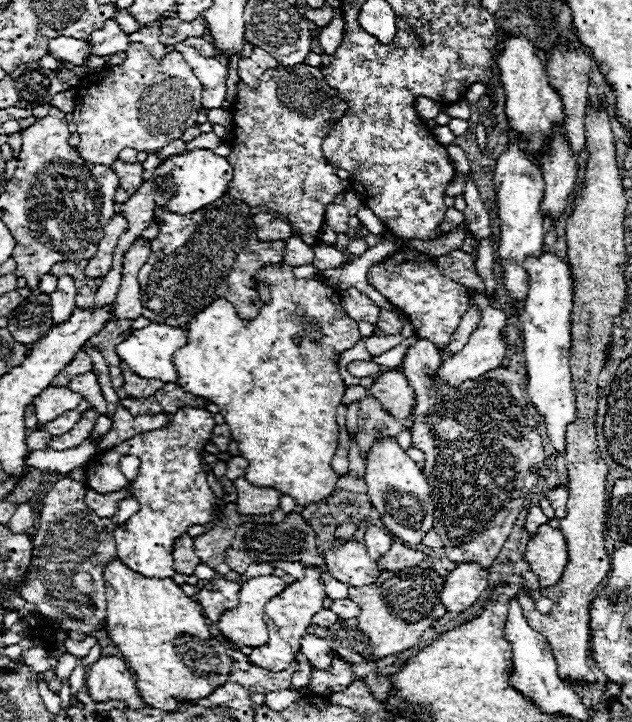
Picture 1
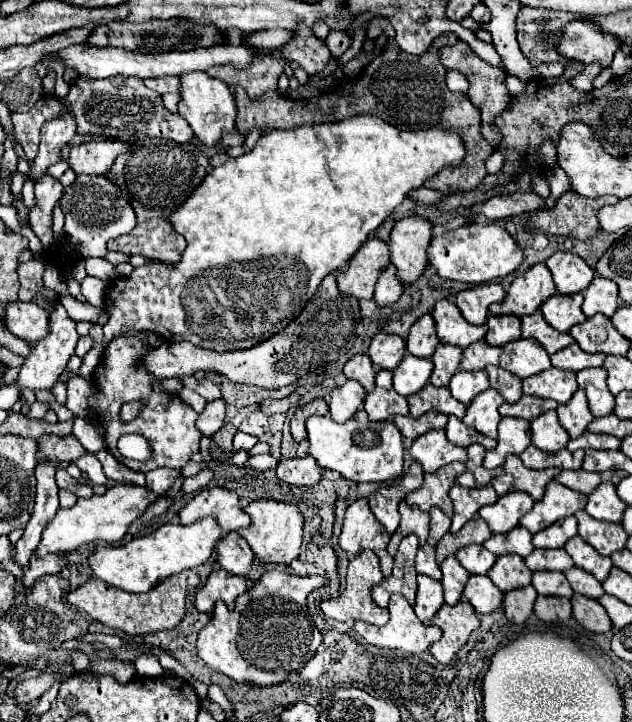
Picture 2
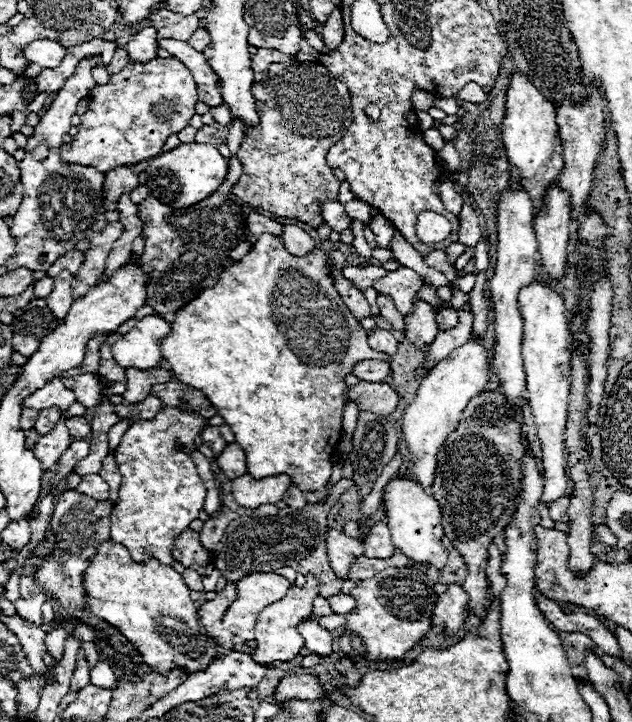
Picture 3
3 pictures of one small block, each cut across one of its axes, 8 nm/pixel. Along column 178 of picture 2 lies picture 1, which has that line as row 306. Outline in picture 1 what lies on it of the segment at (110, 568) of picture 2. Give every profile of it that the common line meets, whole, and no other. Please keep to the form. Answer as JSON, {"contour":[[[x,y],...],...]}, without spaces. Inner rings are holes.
{"contour":[[[540,254],[524,264],[528,274],[528,294],[520,312],[520,328],[524,338],[524,360],[528,372],[528,396],[536,410],[544,416],[546,434],[556,454],[566,448],[566,426],[574,422],[574,392],[570,376],[570,314],[572,314],[572,274],[570,266],[554,254]]]}

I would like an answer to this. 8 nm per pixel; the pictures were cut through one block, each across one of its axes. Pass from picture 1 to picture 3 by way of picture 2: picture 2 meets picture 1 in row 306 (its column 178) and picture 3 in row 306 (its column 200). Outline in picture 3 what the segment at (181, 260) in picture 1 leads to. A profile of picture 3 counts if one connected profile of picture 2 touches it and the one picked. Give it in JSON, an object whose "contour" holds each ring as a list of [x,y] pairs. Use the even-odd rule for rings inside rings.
{"contour":[[[230,154],[228,160],[230,172],[222,188],[190,208],[170,208],[150,194],[138,204],[138,218],[146,224],[142,230],[146,250],[140,260],[144,270],[152,272],[152,282],[146,290],[148,306],[160,314],[180,310],[200,290],[214,286],[220,272],[234,260],[240,260],[252,248],[252,244],[246,242],[246,216],[252,212],[252,208],[232,194],[232,186],[242,174],[242,166],[236,160],[236,154]]]}

